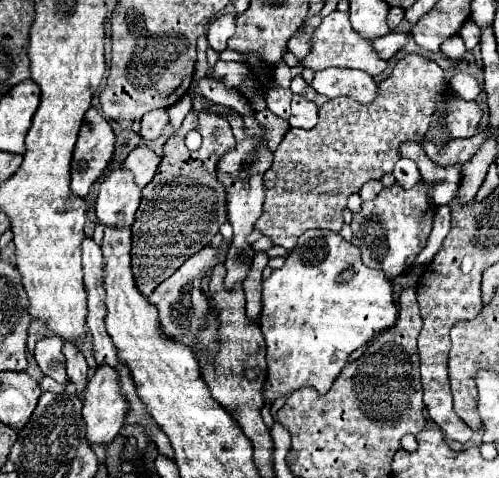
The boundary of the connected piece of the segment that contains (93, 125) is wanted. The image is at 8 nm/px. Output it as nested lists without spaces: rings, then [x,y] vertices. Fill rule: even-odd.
[[[89,108],[83,126],[79,130],[79,140],[75,144],[71,160],[71,192],[85,198],[91,184],[105,172],[107,164],[115,154],[117,136],[109,122],[95,110]]]

